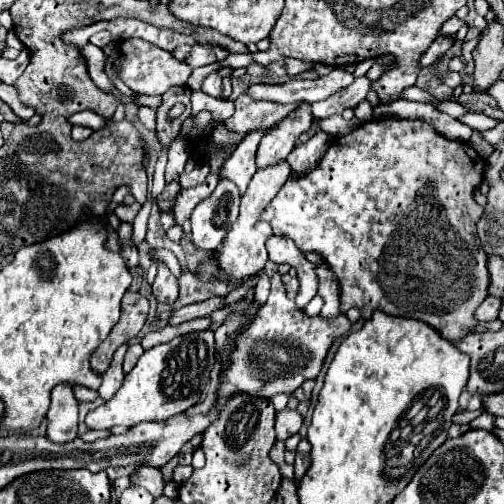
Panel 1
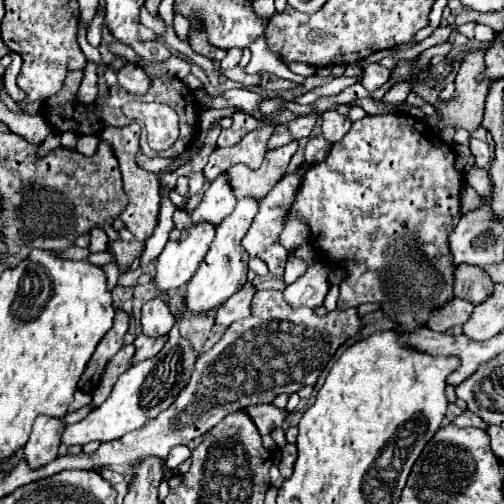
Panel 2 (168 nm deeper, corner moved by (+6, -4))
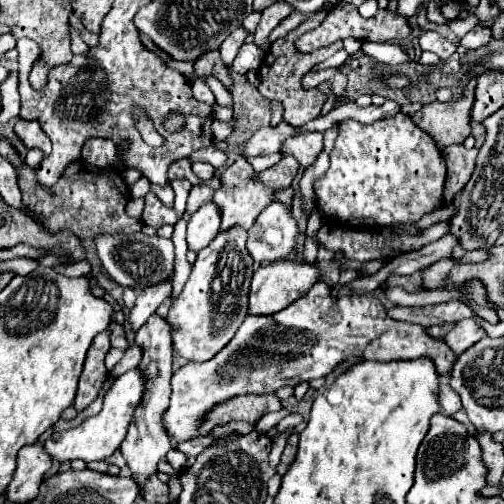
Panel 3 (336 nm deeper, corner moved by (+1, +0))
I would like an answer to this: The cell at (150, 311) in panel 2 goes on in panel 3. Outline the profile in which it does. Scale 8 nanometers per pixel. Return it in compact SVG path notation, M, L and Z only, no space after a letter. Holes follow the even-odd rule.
M153 314L149 320L139 328L135 342L143 346L143 358L139 368L149 376L149 392L145 392L145 400L141 402L141 408L137 410L137 416L133 416L133 424L129 428L129 436L125 436L125 442L121 444L123 458L127 466L131 468L133 480L139 484L139 498L145 500L145 482L157 474L157 464L167 456L167 452L173 448L169 436L165 436L165 428L161 428L161 412L165 412L171 396L171 376L173 376L173 338L171 338L171 324L159 316Z

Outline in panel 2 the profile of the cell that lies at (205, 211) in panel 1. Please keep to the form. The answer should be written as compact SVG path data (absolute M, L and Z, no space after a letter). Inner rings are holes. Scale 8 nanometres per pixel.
M200 224L184 230L178 242L168 242L156 260L156 288L160 292L170 292L186 284L204 260L212 238L214 226Z

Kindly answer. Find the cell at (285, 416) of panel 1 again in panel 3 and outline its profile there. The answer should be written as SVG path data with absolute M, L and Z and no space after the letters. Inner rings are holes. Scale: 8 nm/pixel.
M275 394L269 396L235 396L229 400L229 404L221 404L215 412L209 416L209 424L201 428L201 436L205 436L213 426L227 424L231 420L243 420L249 424L257 424L259 418L267 412L281 410L281 400Z

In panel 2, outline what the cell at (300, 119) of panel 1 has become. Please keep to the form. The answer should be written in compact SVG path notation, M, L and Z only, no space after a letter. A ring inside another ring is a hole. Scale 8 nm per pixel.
M290 142L282 148L276 148L274 152L266 152L262 166L256 170L248 168L246 164L232 166L226 174L228 182L232 184L232 192L236 192L236 200L242 200L244 196L262 200L286 174L288 162L296 150L298 142Z

